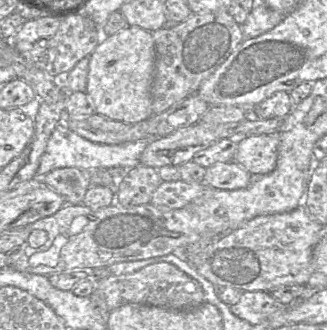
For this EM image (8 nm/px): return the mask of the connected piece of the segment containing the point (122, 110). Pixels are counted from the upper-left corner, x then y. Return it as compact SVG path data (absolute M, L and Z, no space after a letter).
M127 26L113 35L102 35L103 42L98 44L89 56L89 73L86 93L91 97L96 113L125 123L138 123L153 114L151 87L155 69L155 43L152 33L138 26Z

